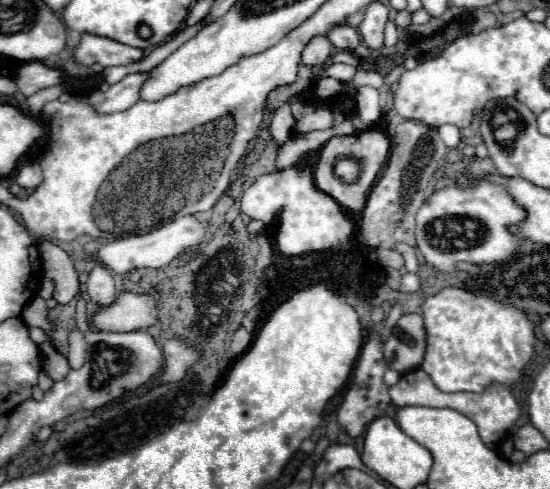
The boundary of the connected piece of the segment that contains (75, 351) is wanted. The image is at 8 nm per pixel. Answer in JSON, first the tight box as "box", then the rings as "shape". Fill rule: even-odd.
{"box":[67,327,85,369],"shape":[[[77,327],[71,329],[71,333],[69,333],[69,353],[67,353],[67,359],[69,359],[69,365],[73,369],[81,367],[83,361],[85,361],[85,335]]]}

